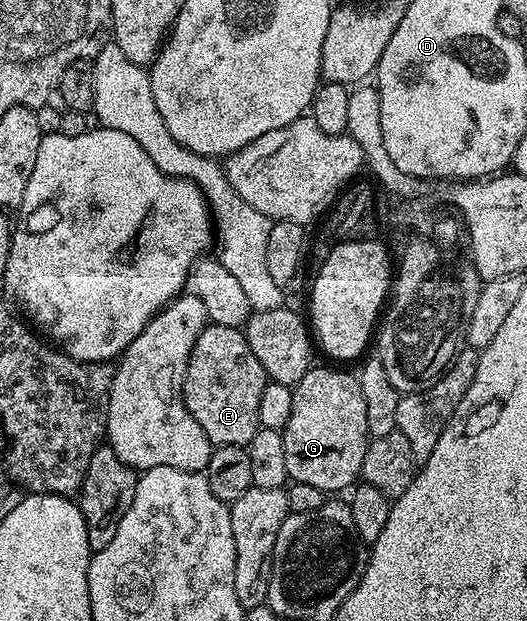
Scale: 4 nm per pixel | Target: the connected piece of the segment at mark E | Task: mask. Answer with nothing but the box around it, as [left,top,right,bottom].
[184,322,269,446]

